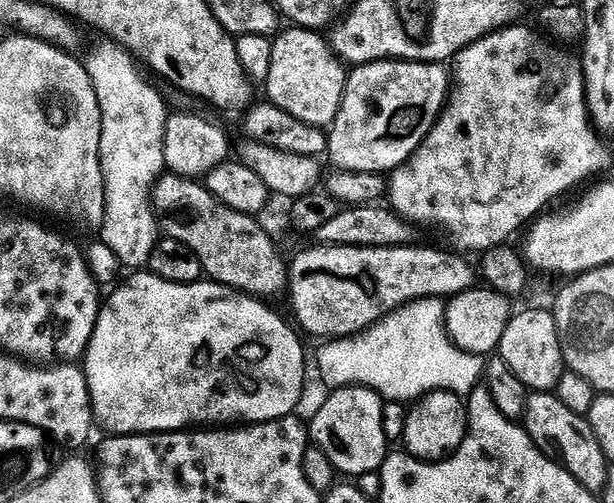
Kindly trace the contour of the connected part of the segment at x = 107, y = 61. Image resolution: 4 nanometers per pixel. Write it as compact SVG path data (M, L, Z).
M104 42L85 58L89 80L97 92L101 108L101 168L105 184L105 220L101 227L103 242L111 249L111 254L123 266L146 267L155 243L161 237L159 221L155 219L155 209L151 206L151 190L156 180L165 173L165 128L169 107L163 103L159 90L138 70L136 59L117 42Z

